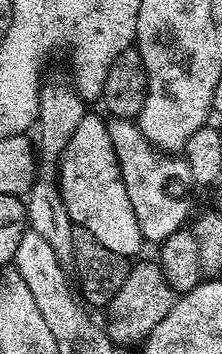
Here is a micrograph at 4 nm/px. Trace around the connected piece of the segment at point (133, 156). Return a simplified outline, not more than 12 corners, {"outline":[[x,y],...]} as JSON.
{"outline":[[108,120],[145,241],[189,223],[183,155],[157,150],[139,123]]}

